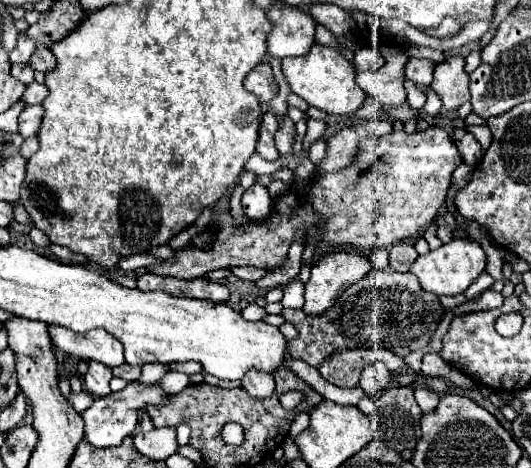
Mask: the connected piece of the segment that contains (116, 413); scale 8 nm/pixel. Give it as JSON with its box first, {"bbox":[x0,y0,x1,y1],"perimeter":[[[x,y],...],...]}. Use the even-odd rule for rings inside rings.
{"bbox":[83,382,171,446],"perimeter":[[[131,382],[121,392],[111,392],[109,396],[97,398],[91,408],[83,412],[85,422],[85,440],[93,446],[119,446],[125,436],[131,436],[137,430],[139,424],[139,412],[143,412],[147,406],[163,406],[171,400],[171,394],[167,394],[157,384],[139,384]]]}

